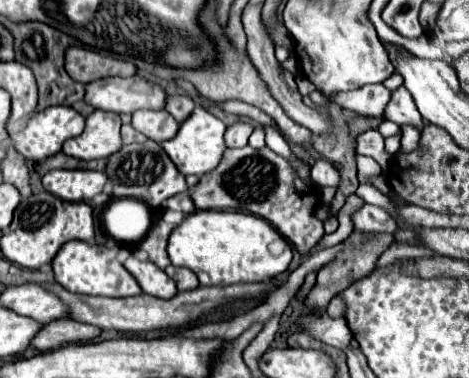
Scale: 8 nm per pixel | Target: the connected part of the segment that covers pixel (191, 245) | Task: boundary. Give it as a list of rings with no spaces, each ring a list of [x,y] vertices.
[[[195,211],[169,237],[167,255],[173,265],[191,269],[201,285],[235,285],[271,281],[291,263],[291,245],[265,221],[251,213]]]

